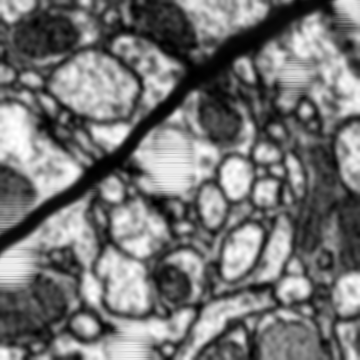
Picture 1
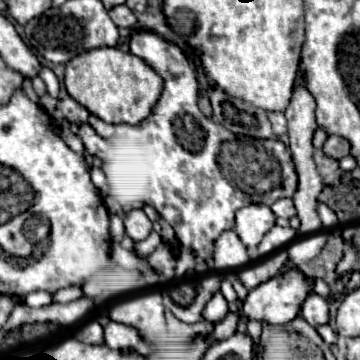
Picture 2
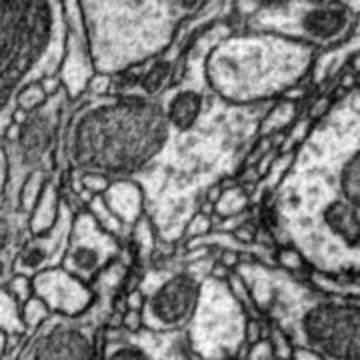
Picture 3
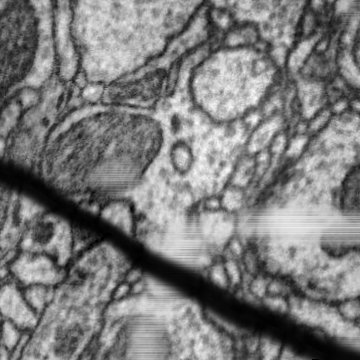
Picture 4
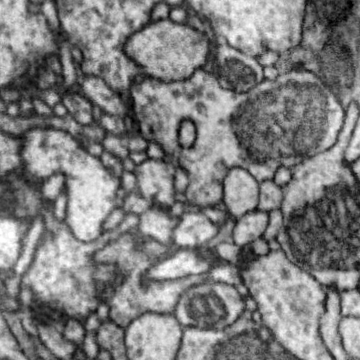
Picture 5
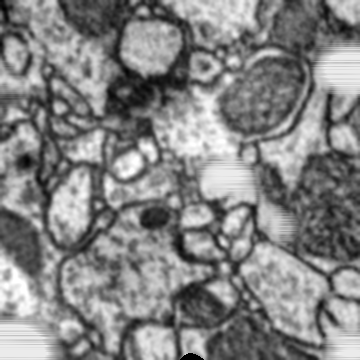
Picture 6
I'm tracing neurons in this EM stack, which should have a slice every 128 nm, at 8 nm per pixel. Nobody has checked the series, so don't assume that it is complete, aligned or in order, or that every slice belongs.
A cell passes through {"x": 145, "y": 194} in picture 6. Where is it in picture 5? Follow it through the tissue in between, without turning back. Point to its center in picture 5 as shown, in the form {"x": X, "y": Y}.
{"x": 134, "y": 203}

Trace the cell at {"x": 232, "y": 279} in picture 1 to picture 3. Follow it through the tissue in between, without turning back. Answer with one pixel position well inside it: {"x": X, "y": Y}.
{"x": 90, "y": 248}

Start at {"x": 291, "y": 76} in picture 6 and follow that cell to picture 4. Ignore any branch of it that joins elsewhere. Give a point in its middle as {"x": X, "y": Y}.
{"x": 114, "y": 149}

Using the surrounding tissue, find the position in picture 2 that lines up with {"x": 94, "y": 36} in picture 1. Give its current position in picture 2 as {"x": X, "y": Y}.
{"x": 107, "y": 38}

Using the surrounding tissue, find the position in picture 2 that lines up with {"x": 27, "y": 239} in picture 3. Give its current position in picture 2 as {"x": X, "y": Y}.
{"x": 335, "y": 243}

